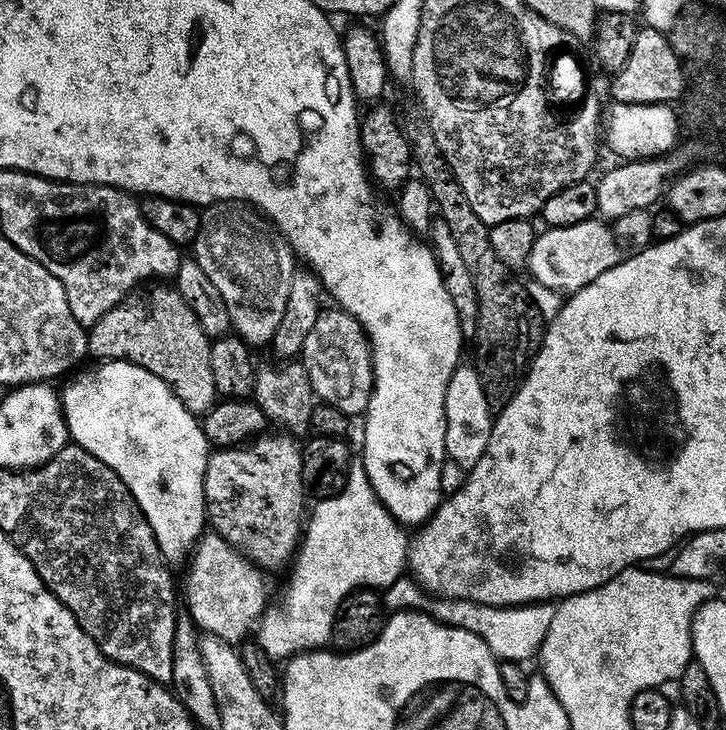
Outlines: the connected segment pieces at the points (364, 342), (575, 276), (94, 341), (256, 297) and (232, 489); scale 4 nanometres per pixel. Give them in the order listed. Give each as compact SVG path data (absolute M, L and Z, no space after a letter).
M321 311L306 342L301 348L299 359L310 378L315 399L325 400L332 408L358 417L367 410L370 402L374 374L372 373L372 345L363 326L349 312Z
M600 218L578 222L574 226L545 227L536 237L534 250L526 253L528 268L542 287L549 288L552 292L571 294L594 282L598 274L612 267L612 244L614 245L614 237L611 227Z
M145 282L118 302L87 329L88 356L96 362L125 360L150 370L186 406L193 416L203 417L218 399L210 366L210 338L198 326L188 301L168 282Z
M220 200L209 204L201 211L200 225L196 240L190 245L190 252L202 266L202 271L214 282L218 294L222 294L222 302L226 302L226 310L230 310L231 331L244 330L240 338L249 346L255 344L271 345L275 331L285 313L286 302L293 293L290 282L298 271L298 260L294 255L288 239L277 230L264 213L245 204L242 200Z
M287 434L268 435L236 448L211 451L203 482L205 517L211 531L261 570L280 568L293 559L306 514L301 447Z

